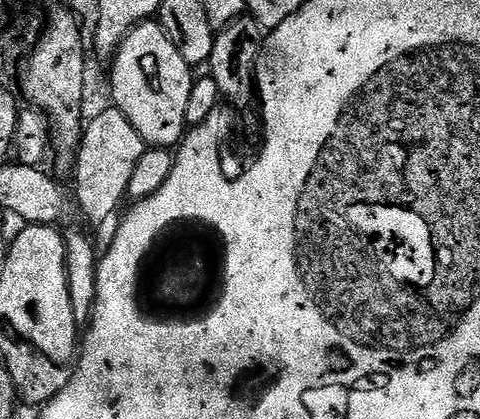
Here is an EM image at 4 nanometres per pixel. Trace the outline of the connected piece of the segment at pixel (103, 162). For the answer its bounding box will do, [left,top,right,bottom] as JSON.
[73,105,148,223]

